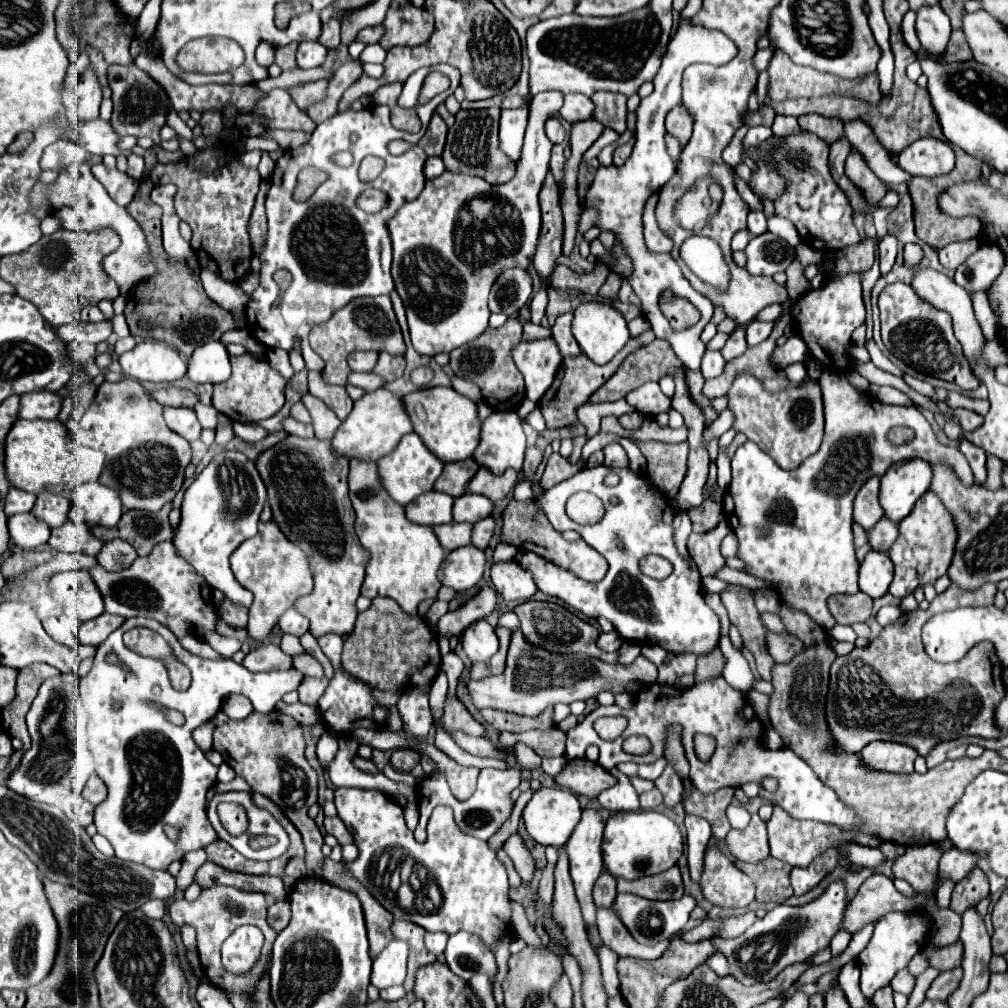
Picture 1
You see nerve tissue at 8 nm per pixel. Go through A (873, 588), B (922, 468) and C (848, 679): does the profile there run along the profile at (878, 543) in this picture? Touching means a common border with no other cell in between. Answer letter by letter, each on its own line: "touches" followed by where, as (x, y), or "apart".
A: touches (879, 550)
B: touches (890, 518)
C: apart

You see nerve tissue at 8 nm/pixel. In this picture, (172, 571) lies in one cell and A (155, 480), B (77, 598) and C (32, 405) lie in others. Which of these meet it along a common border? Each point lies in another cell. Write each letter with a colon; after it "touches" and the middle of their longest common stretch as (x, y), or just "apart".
A: apart
B: touches (96, 589)
C: apart

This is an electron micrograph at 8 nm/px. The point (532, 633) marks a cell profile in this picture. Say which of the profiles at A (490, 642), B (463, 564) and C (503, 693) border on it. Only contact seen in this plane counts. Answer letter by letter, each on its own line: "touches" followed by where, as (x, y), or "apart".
A: apart
B: apart
C: touches (564, 653)

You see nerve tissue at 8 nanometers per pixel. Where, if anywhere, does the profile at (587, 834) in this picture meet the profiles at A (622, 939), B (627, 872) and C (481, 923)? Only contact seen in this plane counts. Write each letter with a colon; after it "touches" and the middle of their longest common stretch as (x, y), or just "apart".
A: touches (595, 915)
B: touches (601, 844)
C: apart

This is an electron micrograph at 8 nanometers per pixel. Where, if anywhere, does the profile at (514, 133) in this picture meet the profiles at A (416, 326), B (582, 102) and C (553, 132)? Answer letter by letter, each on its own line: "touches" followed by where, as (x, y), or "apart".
A: touches (524, 132)
B: apart
C: apart

